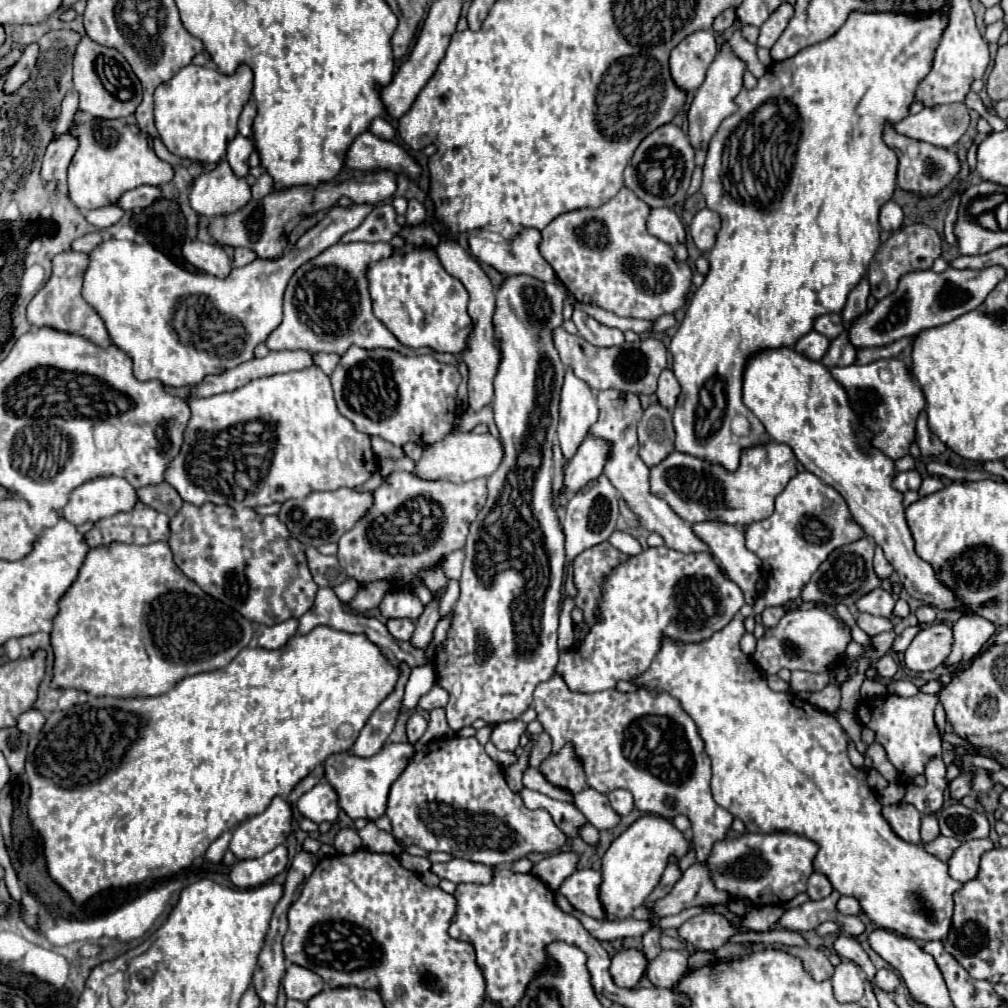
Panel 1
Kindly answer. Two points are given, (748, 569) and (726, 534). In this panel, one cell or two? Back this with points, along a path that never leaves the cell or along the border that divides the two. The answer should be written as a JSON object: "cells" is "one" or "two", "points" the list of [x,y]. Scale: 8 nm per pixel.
{"cells":"one","points":[[737,551]]}

